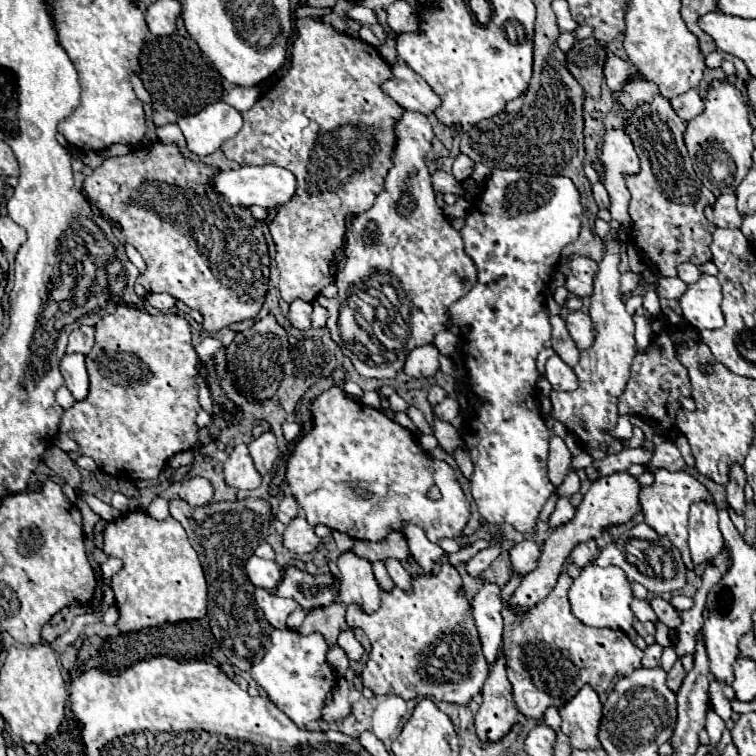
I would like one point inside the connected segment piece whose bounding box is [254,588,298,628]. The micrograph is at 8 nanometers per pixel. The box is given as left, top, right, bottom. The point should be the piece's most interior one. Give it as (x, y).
(276, 609)

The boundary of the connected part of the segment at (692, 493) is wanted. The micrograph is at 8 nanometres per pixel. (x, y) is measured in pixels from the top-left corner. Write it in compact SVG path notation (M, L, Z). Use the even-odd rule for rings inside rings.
M658 470L654 474L654 484L650 486L642 486L640 490L640 506L644 512L644 522L656 530L656 534L660 534L662 538L668 538L682 554L682 560L686 564L686 568L694 568L692 560L690 560L690 550L686 544L688 538L688 510L692 502L698 502L700 498L710 498L710 492L698 482L694 480L690 474L686 474L684 470L680 472L668 472L668 470Z

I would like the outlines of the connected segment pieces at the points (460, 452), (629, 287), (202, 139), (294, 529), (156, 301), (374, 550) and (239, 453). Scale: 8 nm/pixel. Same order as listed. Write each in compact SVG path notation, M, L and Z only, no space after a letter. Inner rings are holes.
M458 448L458 450L454 452L454 458L456 458L456 464L460 466L462 474L464 474L466 478L470 478L470 476L472 476L472 460L468 458L468 452L466 452L464 448Z
M627 271L621 275L620 292L625 295L635 290L638 286L639 275L632 271Z
M216 102L194 116L180 118L176 124L186 138L188 150L202 158L216 152L222 142L238 134L242 128L242 116L226 102Z
M294 518L282 534L282 544L292 554L310 554L316 550L318 542L320 538L314 534L314 528L306 522L306 518Z
M164 293L156 294L156 296L148 296L148 302L150 302L154 308L162 310L162 312L174 308L174 304L176 304L176 300L174 300L172 296Z
M392 530L384 540L380 542L364 542L364 540L356 540L354 544L356 554L360 554L362 558L368 558L370 562L374 560L386 560L386 558L398 558L400 562L408 562L410 550L404 542L404 536L398 530Z
M238 444L232 450L228 462L224 464L224 478L238 490L254 490L262 484L262 476L258 474L246 444Z

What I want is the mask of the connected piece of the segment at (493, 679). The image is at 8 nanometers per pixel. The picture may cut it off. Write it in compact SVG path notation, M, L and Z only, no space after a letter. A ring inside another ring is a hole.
M500 654L490 666L488 680L482 686L482 706L476 714L476 732L480 740L500 740L516 722L518 710L512 698L512 684L506 676L506 658Z

